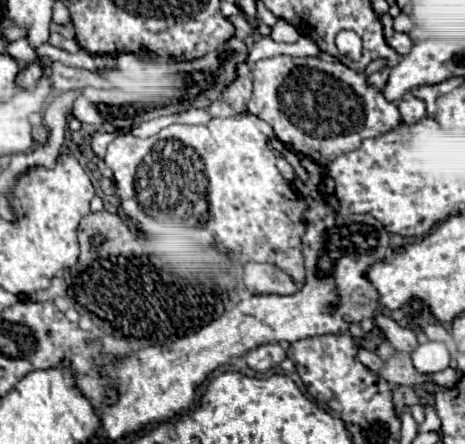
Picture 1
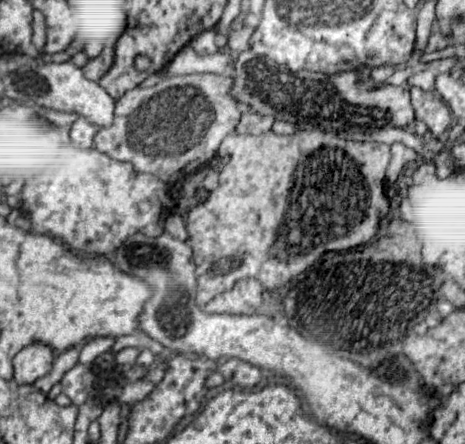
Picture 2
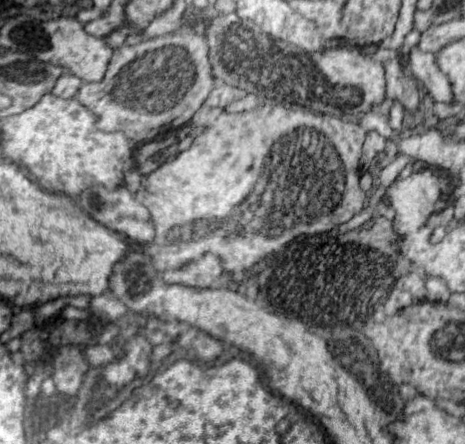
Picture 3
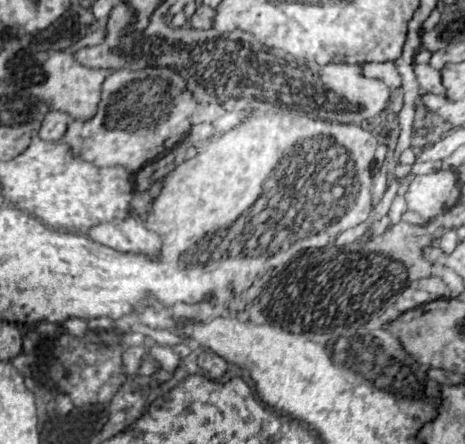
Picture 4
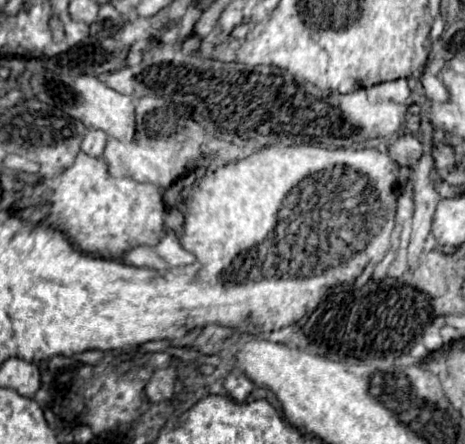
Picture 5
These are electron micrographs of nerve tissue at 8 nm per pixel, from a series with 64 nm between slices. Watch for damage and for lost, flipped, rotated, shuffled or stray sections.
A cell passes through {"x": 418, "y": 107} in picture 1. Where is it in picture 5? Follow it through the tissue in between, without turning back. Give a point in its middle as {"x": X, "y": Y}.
{"x": 94, "y": 143}

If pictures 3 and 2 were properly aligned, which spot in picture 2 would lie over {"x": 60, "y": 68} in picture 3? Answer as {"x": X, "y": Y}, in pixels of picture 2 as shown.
{"x": 72, "y": 116}

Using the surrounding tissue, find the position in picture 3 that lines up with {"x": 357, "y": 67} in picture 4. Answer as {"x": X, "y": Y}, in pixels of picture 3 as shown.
{"x": 351, "y": 52}

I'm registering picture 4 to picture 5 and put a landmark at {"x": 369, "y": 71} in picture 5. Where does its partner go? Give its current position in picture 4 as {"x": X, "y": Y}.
{"x": 352, "y": 48}

